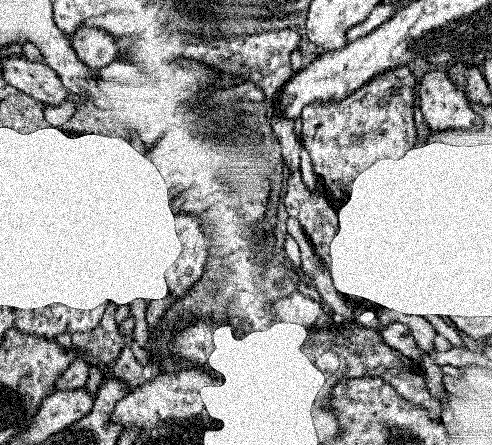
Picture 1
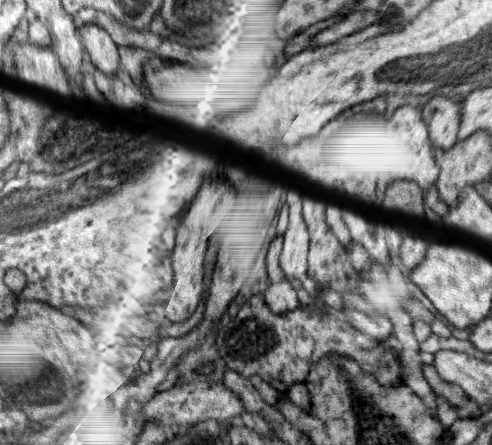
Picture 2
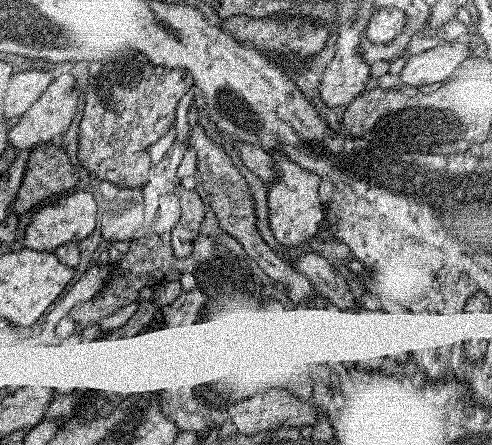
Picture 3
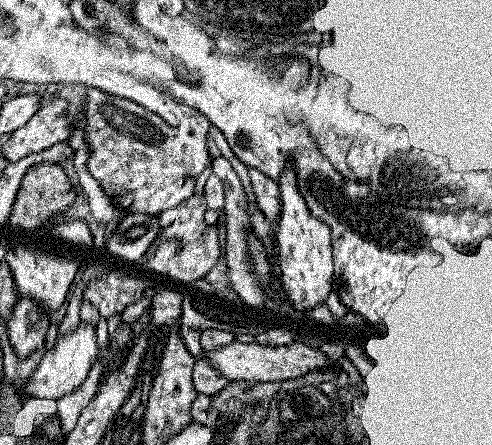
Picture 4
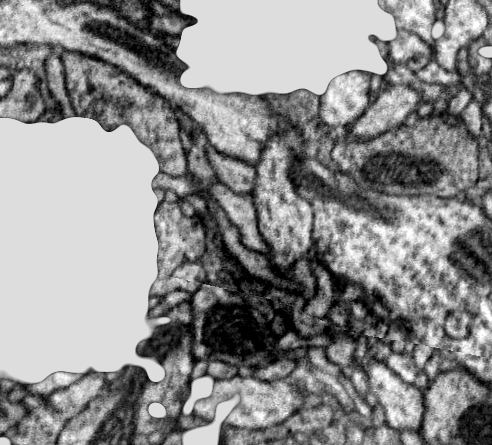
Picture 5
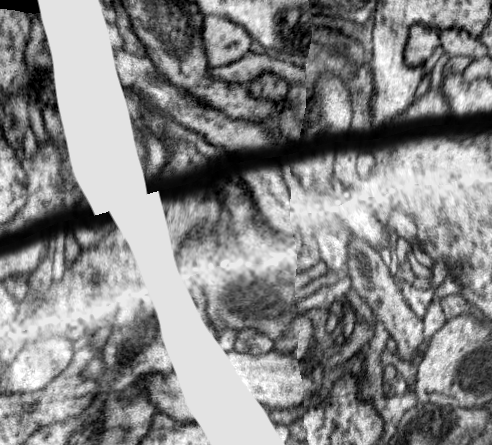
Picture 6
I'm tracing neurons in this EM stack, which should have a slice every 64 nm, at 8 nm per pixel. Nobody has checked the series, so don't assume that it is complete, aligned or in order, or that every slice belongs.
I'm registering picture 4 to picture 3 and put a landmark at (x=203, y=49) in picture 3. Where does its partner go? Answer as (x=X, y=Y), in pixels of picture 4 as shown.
(x=211, y=89)

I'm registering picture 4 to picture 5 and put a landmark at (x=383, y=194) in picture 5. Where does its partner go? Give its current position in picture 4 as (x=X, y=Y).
(x=398, y=209)

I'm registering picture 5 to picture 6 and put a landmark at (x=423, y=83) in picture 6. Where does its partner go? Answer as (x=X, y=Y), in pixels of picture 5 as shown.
(x=379, y=83)

